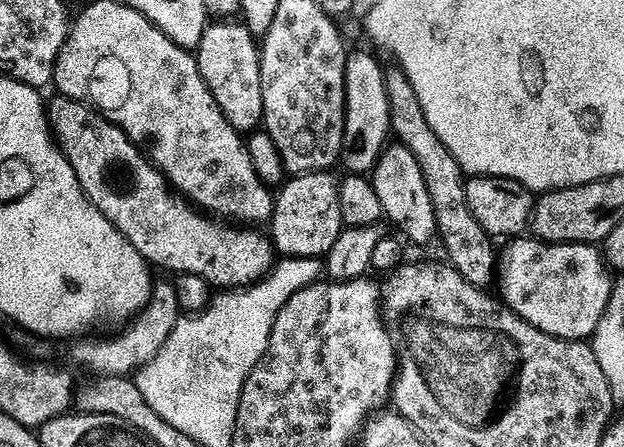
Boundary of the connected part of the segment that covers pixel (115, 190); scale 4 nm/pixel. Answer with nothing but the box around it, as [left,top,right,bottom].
[48,94,276,290]

